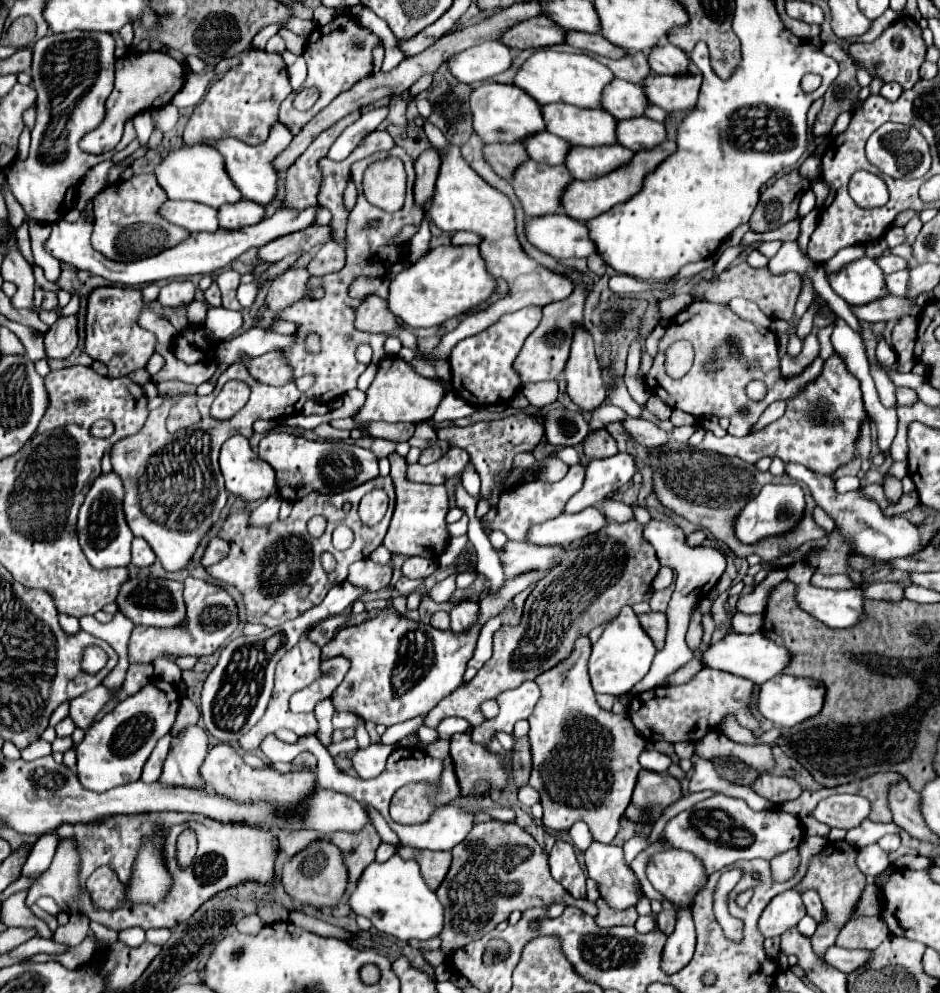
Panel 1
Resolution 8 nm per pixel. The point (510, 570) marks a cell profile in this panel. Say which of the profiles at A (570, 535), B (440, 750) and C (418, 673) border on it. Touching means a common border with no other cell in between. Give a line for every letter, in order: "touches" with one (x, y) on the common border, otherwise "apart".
A: touches (542, 545)
B: apart
C: touches (527, 571)

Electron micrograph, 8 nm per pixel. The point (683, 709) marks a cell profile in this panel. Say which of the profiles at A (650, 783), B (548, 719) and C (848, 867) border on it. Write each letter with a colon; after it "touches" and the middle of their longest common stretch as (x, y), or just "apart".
A: apart
B: touches (635, 727)
C: apart

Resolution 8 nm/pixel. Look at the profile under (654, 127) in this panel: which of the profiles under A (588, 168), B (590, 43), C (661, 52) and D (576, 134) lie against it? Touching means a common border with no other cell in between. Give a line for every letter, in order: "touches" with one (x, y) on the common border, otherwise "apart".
A: touches (625, 146)
B: apart
C: apart
D: touches (615, 131)

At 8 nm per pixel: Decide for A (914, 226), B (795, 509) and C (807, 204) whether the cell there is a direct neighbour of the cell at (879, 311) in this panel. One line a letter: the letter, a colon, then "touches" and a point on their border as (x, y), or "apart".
A: apart
B: apart
C: apart

